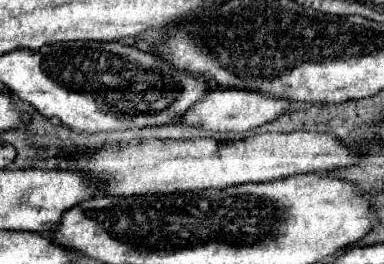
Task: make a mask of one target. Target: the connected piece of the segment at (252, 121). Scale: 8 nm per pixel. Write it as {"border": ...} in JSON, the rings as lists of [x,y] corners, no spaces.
{"border":[[[214,89],[212,93],[208,93],[208,97],[204,101],[200,101],[200,105],[194,105],[188,111],[188,117],[184,117],[184,125],[194,125],[194,127],[204,127],[208,131],[222,131],[222,133],[244,133],[244,131],[254,131],[258,127],[262,127],[264,123],[270,123],[274,119],[278,119],[280,115],[292,111],[294,101],[282,99],[282,97],[272,97],[272,95],[264,95],[260,91],[248,91],[248,89]]]}

